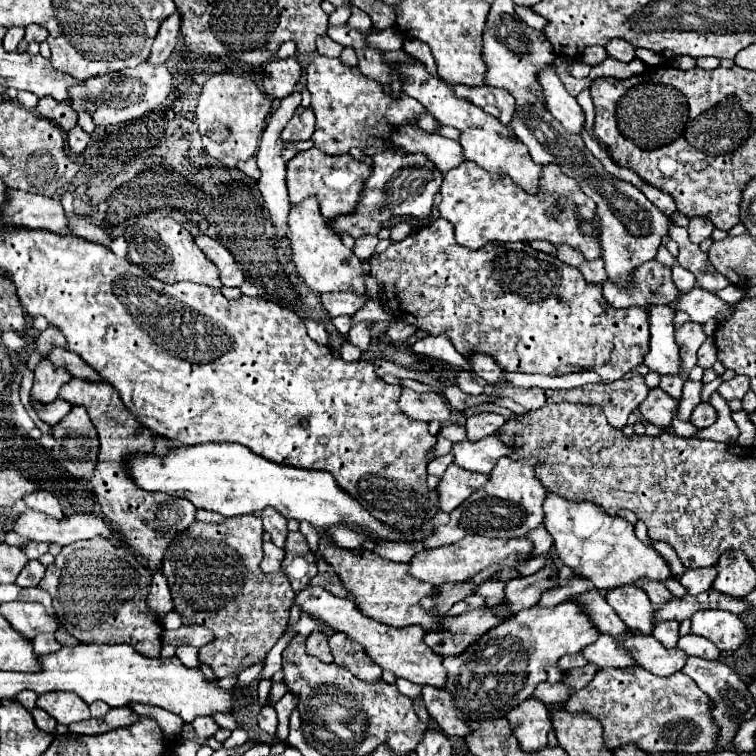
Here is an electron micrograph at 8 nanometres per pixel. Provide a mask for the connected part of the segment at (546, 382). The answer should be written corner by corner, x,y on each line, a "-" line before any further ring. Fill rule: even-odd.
583,370
565,376
543,376
543,374
507,374
505,376
515,386
537,386
537,388
575,388
585,384
603,384
597,372

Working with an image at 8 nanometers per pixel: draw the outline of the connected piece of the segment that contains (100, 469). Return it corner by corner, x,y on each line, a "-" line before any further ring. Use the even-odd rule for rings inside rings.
73,378
67,386
63,386
59,396
71,404
79,404
87,408
99,436
99,458
91,482
99,498
99,504
103,508
103,514
113,524
113,528
119,534
123,534
123,540
135,550
135,554
143,556
149,562
147,568
155,572
157,568
161,568
163,554
169,542
175,538
175,534
187,530
187,526
195,520
195,506
191,506
191,502
187,500
171,498
169,494
143,492
125,474
127,470
123,466
127,456
133,452
153,452
155,442
153,442
153,432
145,428
123,406
113,386
109,386
107,382
89,382
89,380

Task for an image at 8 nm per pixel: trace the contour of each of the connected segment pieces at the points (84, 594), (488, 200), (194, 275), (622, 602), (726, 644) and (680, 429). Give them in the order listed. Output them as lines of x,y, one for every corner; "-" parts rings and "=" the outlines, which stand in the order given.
93,538
69,544
61,550
59,562
55,560
53,566
47,568
45,578
41,580
39,588
47,590
53,598
55,614
61,626
79,638
83,644
131,644
135,650
157,658
161,652
161,634
163,624
159,622
157,614
147,606
147,594
151,586
151,572
145,570
141,560
133,554
131,548
123,544
115,544
107,538
=
463,162
445,174
441,184
441,202
437,210
441,218
455,226
455,238
461,246
479,250
489,242
531,242
547,240
551,244
569,244
583,252
587,260
601,256
597,230
589,236
579,234
579,218
587,218
597,226
595,204
579,190
573,178
567,178
559,166
545,166
543,172
545,194
523,194
509,178
487,174
487,170
475,166
475,162
=
137,216
125,228
125,240
129,244
129,260
139,268
143,268
149,276
165,284
187,280
187,282
211,286
215,290
221,290
223,286
219,280
217,266
211,260
207,260
207,256
195,246
193,236
173,218
151,220
147,216
=
621,586
607,592
607,602
619,614
619,618
635,632
641,632
645,636
653,632
655,606
647,598
645,590
637,586
=
721,610
697,612
691,618
691,632
711,640
721,652
739,650
751,638
747,624
737,614
=
673,418
671,426
675,428
675,432
677,432
679,436
685,436
685,438
693,438
695,432
697,432
697,428
695,428
691,422
683,422
683,420
679,420
679,418

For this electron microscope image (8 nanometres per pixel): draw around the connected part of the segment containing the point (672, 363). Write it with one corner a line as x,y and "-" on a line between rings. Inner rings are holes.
649,306
651,316
651,350
645,358
645,366
661,376
679,374
681,356
679,346
673,338
673,308
671,306

